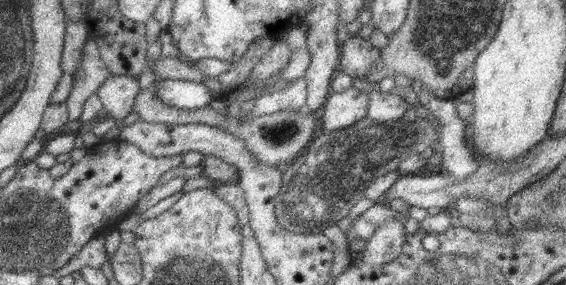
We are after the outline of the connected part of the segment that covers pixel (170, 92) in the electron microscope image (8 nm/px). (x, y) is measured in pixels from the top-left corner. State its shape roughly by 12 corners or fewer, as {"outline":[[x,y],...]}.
{"outline":[[165,79],[155,96],[179,109],[216,104],[201,82]]}

